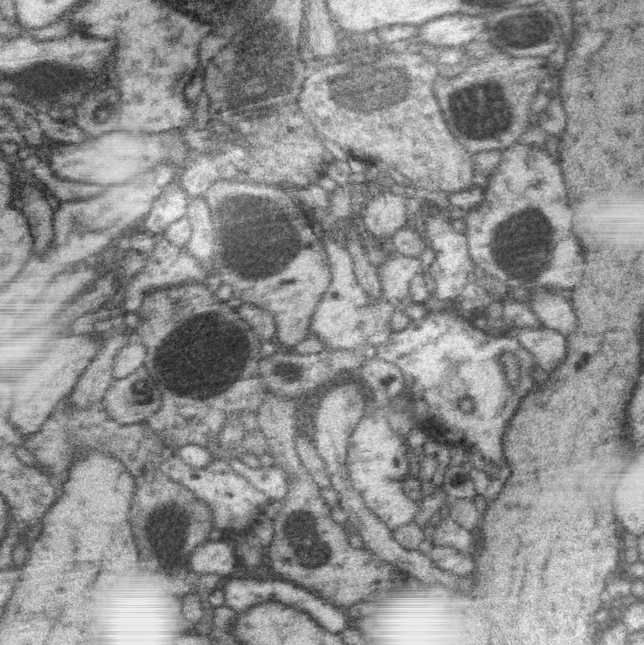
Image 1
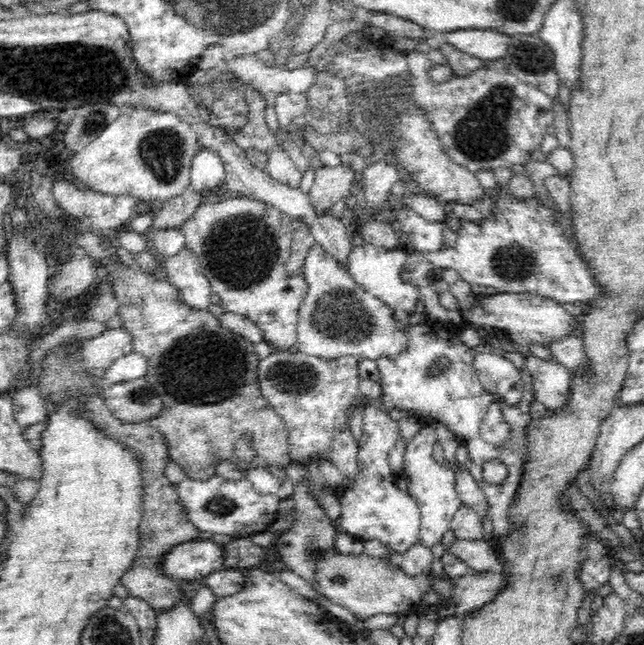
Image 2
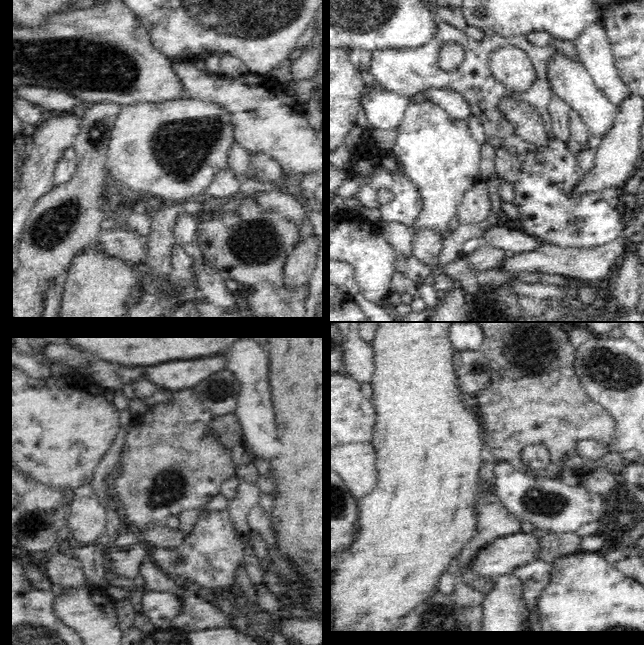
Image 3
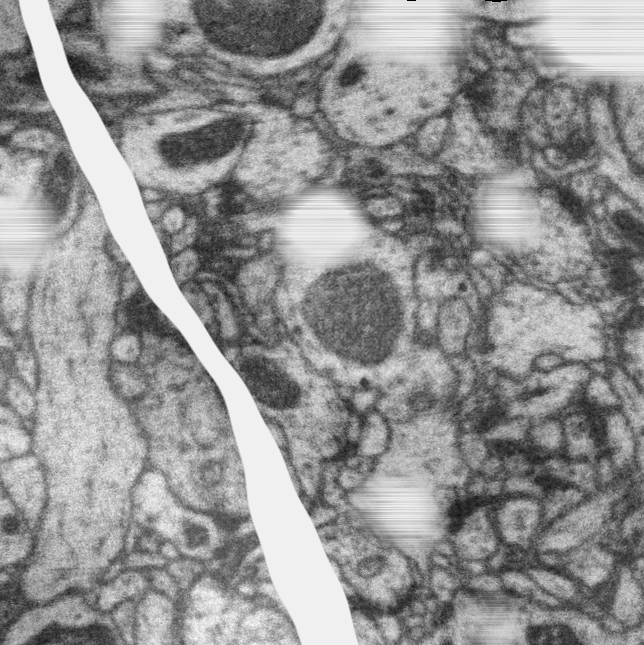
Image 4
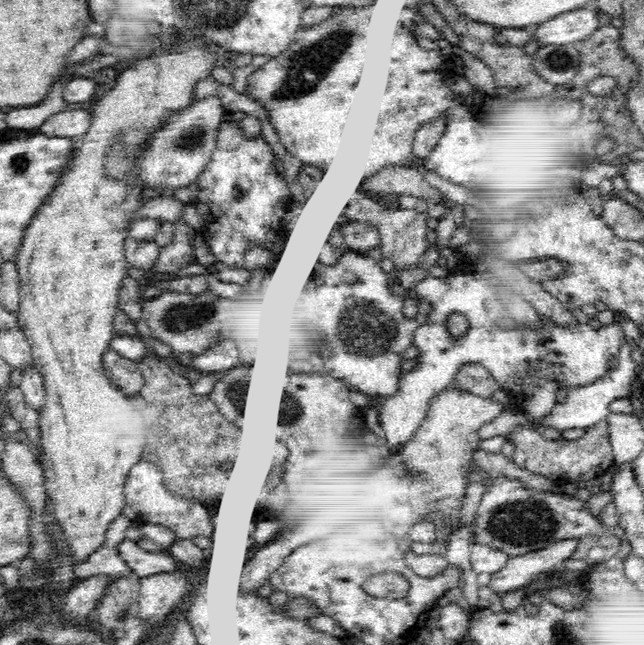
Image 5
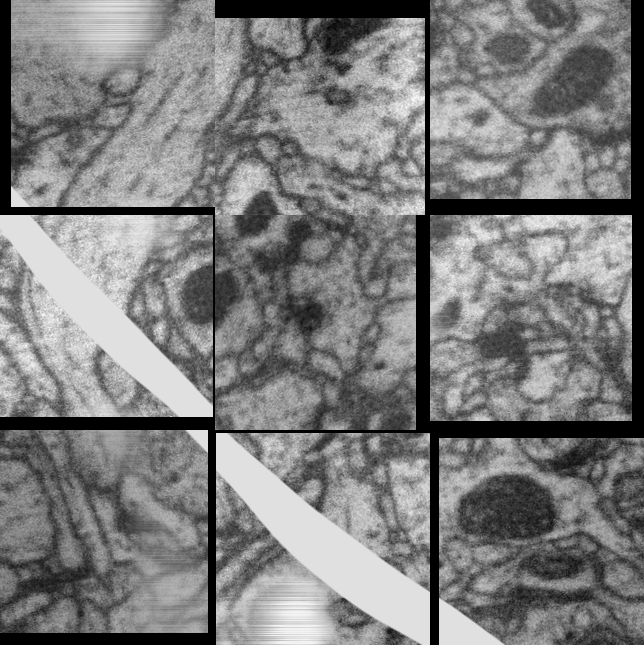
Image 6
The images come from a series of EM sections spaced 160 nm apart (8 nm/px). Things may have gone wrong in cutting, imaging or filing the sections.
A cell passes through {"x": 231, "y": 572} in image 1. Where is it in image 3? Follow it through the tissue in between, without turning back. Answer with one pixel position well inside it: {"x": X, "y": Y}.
{"x": 504, "y": 555}

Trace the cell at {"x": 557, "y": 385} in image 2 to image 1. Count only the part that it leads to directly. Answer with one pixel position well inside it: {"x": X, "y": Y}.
{"x": 549, "y": 346}

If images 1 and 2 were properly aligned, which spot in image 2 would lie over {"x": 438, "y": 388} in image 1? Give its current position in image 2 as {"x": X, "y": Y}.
{"x": 430, "y": 384}

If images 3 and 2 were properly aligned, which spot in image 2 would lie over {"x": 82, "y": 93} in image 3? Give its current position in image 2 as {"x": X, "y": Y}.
{"x": 75, "y": 104}

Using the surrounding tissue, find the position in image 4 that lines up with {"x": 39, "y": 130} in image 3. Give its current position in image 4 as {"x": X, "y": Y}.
{"x": 0, "y": 141}

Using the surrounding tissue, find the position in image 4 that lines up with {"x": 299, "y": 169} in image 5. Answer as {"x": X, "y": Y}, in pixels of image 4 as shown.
{"x": 338, "y": 160}

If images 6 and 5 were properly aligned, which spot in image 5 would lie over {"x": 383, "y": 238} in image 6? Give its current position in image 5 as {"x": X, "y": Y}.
{"x": 400, "y": 263}

